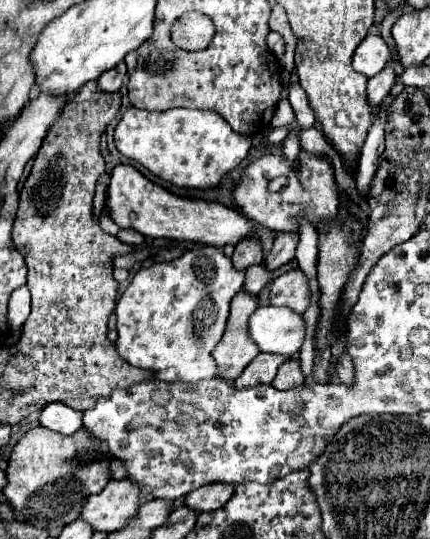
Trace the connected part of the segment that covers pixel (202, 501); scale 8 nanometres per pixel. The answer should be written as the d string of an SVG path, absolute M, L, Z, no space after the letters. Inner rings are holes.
M210 484L200 486L198 490L186 496L186 504L198 512L212 512L222 508L234 494L234 484Z

